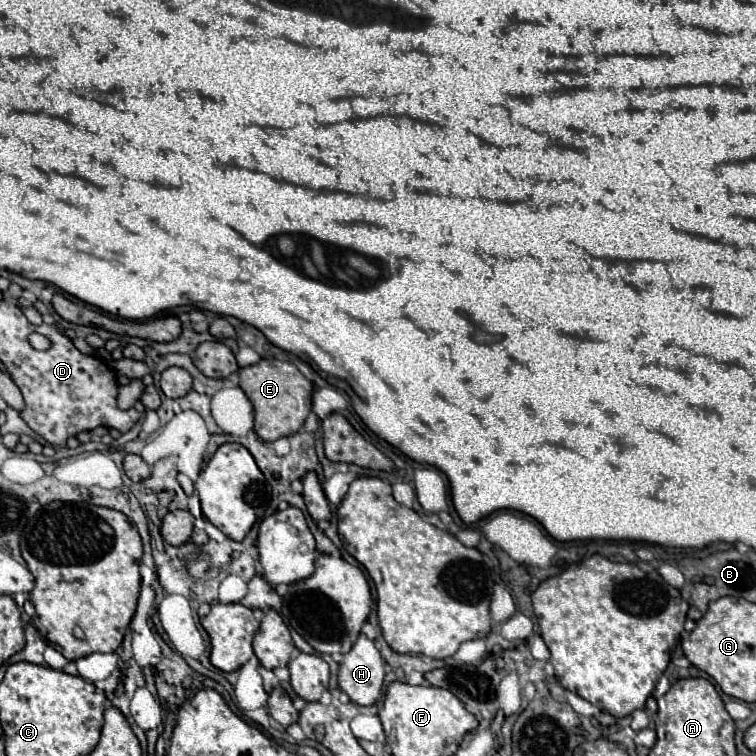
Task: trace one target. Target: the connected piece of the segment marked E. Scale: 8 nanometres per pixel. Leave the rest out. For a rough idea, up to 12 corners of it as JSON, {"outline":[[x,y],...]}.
{"outline":[[290,362],[240,370],[264,442],[296,434],[312,382]]}

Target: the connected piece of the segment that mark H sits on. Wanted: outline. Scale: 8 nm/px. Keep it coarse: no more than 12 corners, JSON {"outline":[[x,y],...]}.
{"outline":[[358,636],[338,672],[340,688],[360,706],[376,704],[384,660]]}

